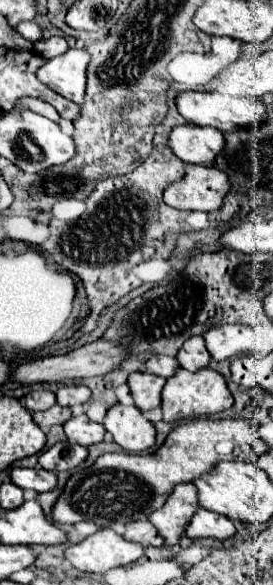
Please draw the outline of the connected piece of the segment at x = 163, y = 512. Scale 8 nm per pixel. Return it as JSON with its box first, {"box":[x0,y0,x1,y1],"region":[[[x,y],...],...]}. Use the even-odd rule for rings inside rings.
{"box":[149,483,199,547],"region":[[[179,483],[177,487],[173,487],[173,493],[165,501],[165,505],[153,511],[153,515],[149,515],[149,521],[157,527],[159,535],[165,539],[165,545],[171,547],[179,541],[187,521],[197,509],[199,509],[199,501],[197,501],[195,485]]]}

